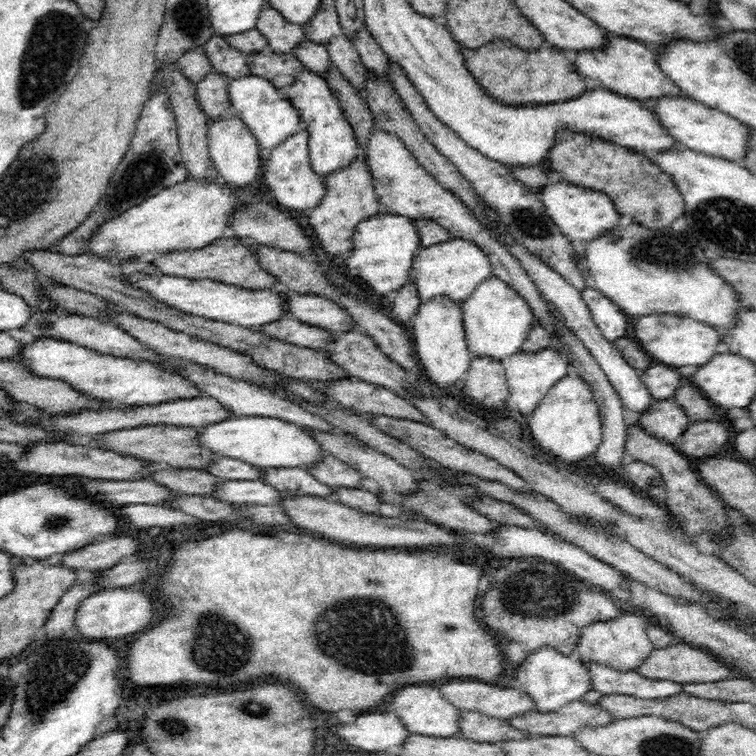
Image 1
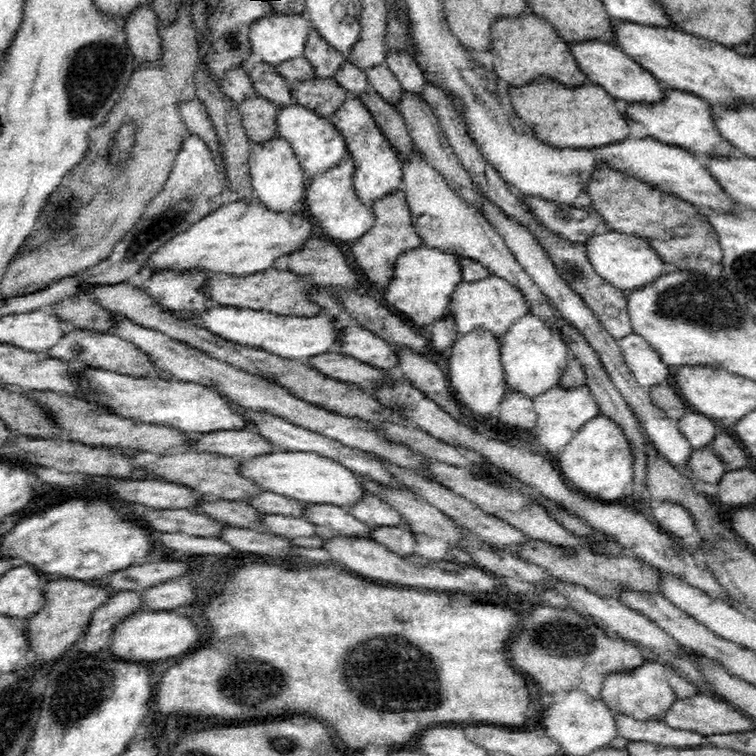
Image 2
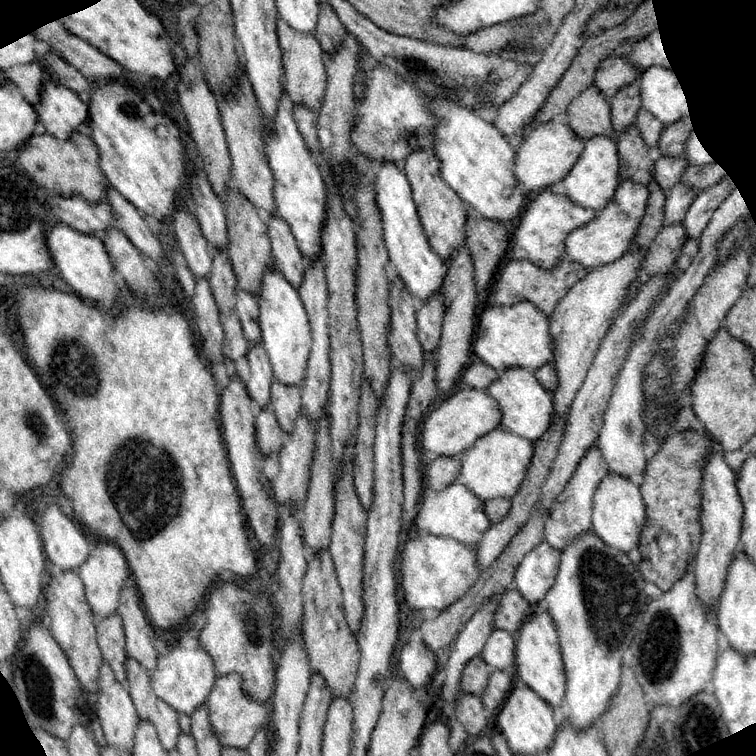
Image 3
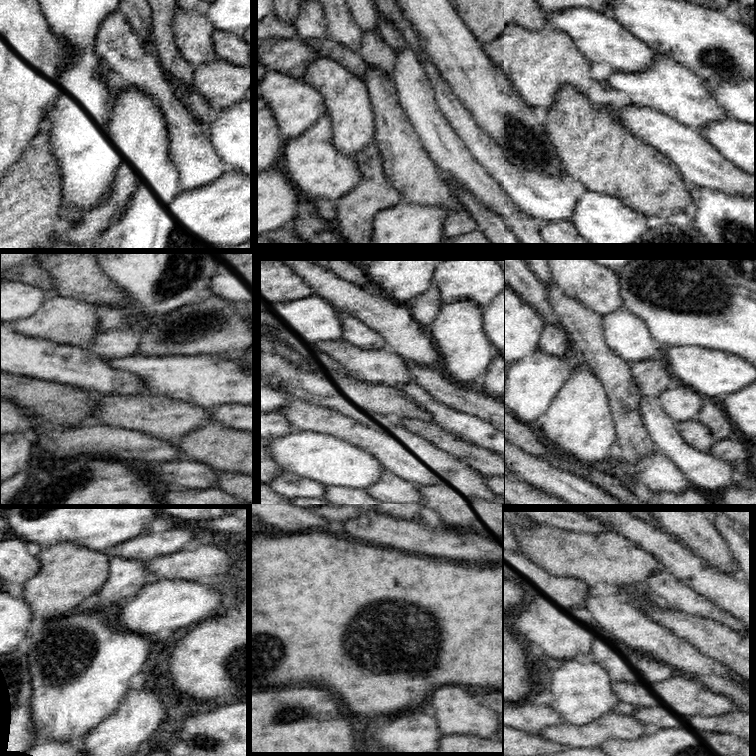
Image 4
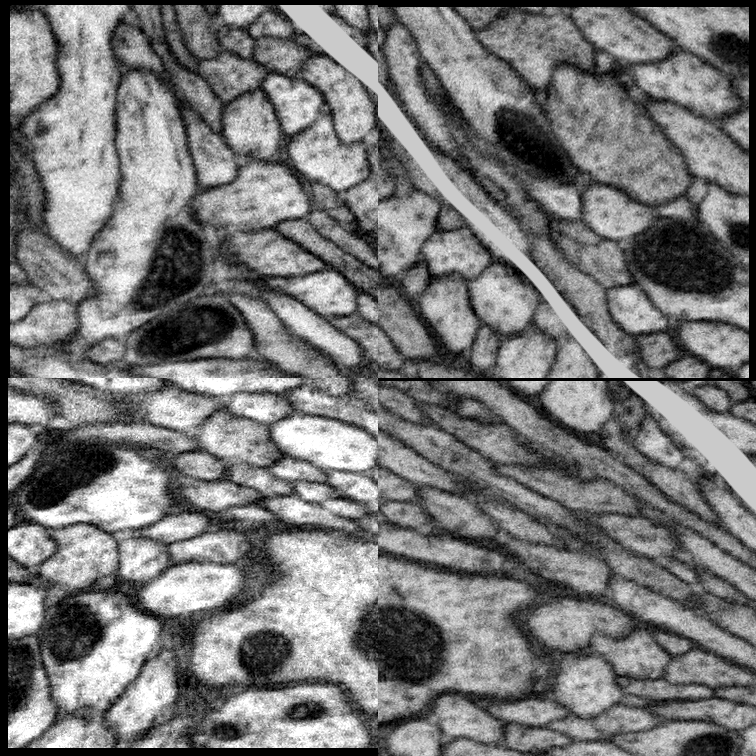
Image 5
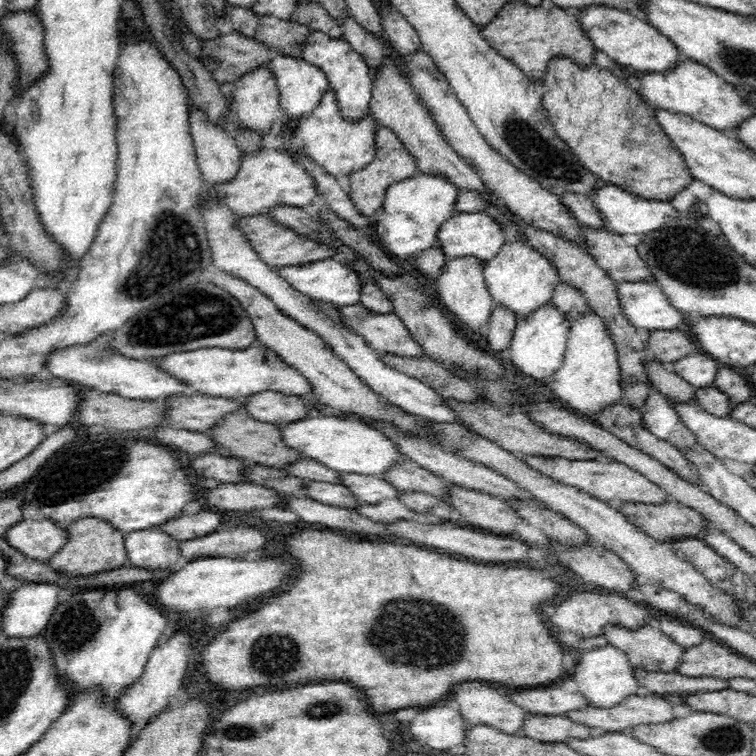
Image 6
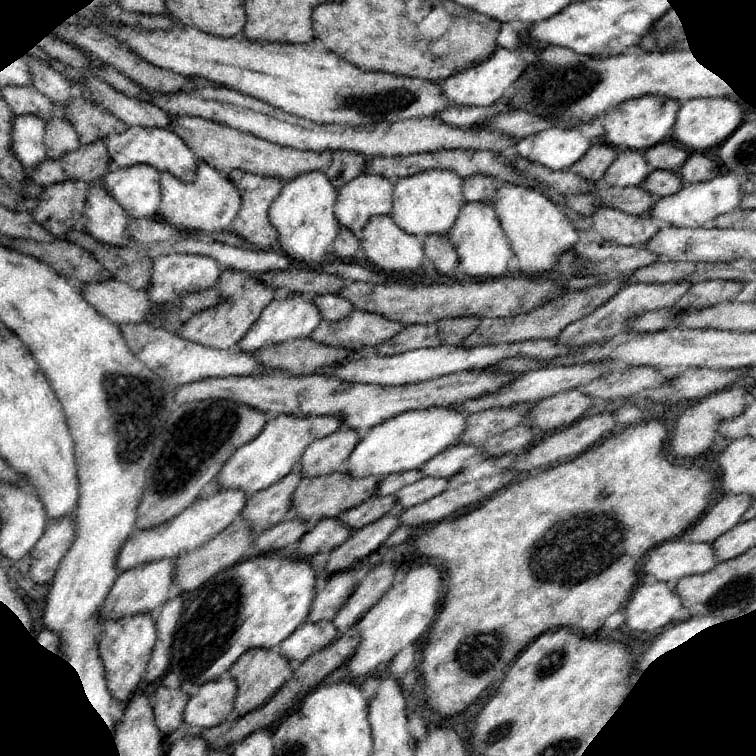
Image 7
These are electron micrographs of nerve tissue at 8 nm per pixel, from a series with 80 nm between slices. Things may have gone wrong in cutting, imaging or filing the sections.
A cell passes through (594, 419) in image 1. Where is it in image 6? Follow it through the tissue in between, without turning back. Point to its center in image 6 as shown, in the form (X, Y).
(589, 381)

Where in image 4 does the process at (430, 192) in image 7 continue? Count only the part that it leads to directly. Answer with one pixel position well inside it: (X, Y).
(511, 328)

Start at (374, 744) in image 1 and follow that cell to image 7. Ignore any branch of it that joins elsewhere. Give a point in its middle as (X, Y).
(652, 605)

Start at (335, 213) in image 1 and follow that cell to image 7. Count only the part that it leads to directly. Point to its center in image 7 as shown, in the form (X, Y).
(252, 223)

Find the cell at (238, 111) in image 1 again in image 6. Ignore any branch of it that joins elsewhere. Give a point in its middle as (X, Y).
(302, 85)

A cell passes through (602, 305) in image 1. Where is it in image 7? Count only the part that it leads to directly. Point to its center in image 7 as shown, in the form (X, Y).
(556, 148)

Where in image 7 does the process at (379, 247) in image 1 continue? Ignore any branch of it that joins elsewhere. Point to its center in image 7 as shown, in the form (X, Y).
(302, 214)

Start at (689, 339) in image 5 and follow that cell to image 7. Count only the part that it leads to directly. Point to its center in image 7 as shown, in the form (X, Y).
(642, 123)

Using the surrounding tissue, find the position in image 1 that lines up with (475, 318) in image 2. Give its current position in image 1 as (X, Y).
(442, 277)

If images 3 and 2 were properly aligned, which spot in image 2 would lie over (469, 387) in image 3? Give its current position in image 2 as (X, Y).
(455, 340)

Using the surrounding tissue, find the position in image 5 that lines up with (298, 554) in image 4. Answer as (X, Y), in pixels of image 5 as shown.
(296, 551)

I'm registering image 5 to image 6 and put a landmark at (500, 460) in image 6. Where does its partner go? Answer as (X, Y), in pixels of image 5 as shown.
(492, 470)

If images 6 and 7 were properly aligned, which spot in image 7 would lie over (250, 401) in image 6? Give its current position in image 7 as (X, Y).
(292, 475)

